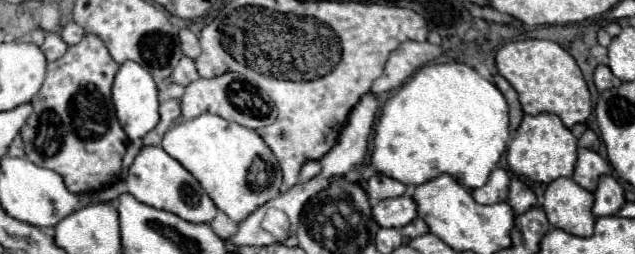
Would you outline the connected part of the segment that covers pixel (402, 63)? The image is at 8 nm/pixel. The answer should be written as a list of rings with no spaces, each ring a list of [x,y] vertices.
[[[405,42],[403,46],[399,46],[399,50],[389,54],[385,70],[373,82],[371,92],[379,96],[383,92],[397,90],[415,70],[437,60],[441,52],[441,46],[433,46],[429,42]]]

